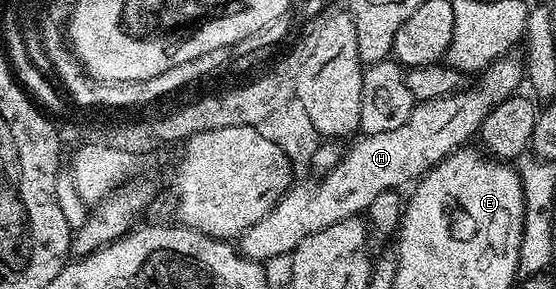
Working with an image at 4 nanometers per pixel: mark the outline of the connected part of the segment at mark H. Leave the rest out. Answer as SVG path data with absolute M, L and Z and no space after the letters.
M497 60L488 67L487 70L483 71L479 75L480 86L472 86L467 90L467 88L461 88L454 94L447 94L441 98L435 98L434 100L426 100L425 102L416 102L413 105L410 116L406 120L406 124L402 124L402 128L394 128L390 132L378 132L377 134L364 134L363 136L357 137L355 141L351 143L353 146L349 145L347 147L346 153L343 158L340 159L340 163L332 169L329 174L324 178L318 178L315 180L307 180L308 182L297 181L288 191L281 196L278 200L278 204L270 212L266 212L266 216L262 216L262 220L258 220L258 224L254 224L250 229L243 231L238 238L238 249L241 254L246 255L248 258L255 258L257 260L265 260L264 258L280 258L283 256L291 255L294 248L298 248L298 244L302 244L302 240L306 240L306 236L314 236L314 232L318 232L322 228L330 228L330 224L338 224L338 220L346 220L347 218L354 218L363 215L369 208L370 204L374 201L374 196L378 196L380 192L386 192L387 190L397 190L399 191L402 186L415 183L417 180L424 177L428 171L434 169L442 159L448 157L449 154L453 154L455 150L461 149L465 144L477 137L480 125L486 120L486 116L491 110L494 109L498 104L502 104L502 100L513 97L517 93L516 90L522 86L522 66L519 61L508 62L509 60Z

